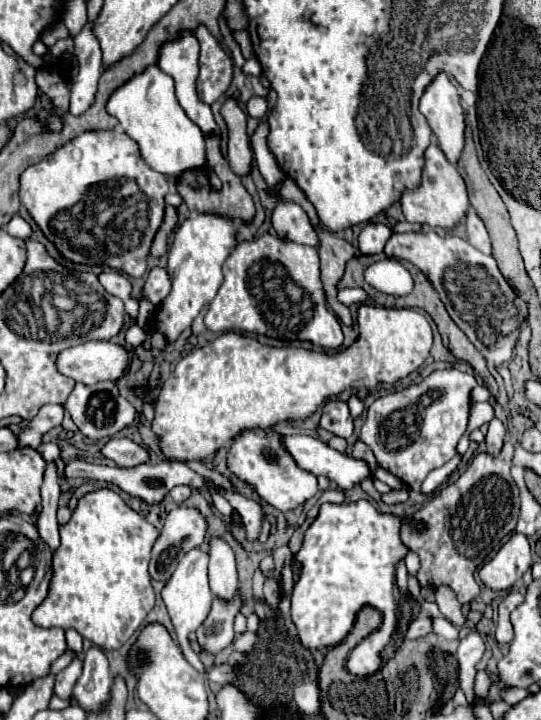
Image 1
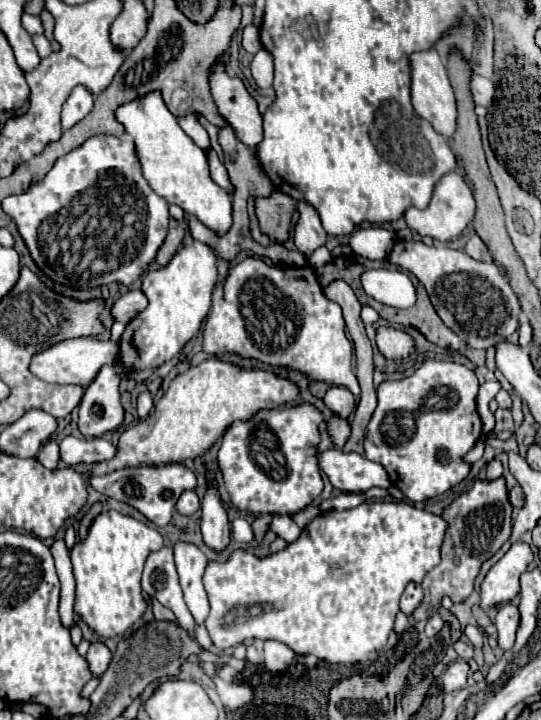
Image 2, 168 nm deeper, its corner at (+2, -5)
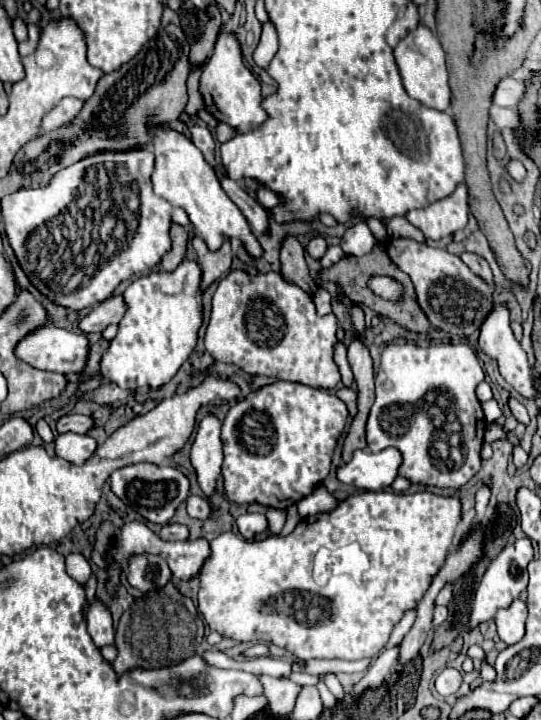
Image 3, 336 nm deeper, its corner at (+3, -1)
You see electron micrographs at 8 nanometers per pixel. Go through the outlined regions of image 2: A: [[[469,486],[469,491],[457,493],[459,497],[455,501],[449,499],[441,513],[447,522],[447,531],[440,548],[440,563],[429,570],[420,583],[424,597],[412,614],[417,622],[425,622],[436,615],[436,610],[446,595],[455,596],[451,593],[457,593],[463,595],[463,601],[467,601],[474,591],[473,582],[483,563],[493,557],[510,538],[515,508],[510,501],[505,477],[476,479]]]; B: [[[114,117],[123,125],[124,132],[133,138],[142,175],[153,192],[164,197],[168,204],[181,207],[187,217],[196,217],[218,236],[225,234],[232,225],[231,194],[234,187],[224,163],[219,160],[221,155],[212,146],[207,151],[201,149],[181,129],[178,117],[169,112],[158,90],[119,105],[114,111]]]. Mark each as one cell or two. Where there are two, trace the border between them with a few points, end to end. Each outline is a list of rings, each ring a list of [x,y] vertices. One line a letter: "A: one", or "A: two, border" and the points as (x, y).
A: one
B: two, border (206, 151), (205, 155), (210, 176), (230, 194)

